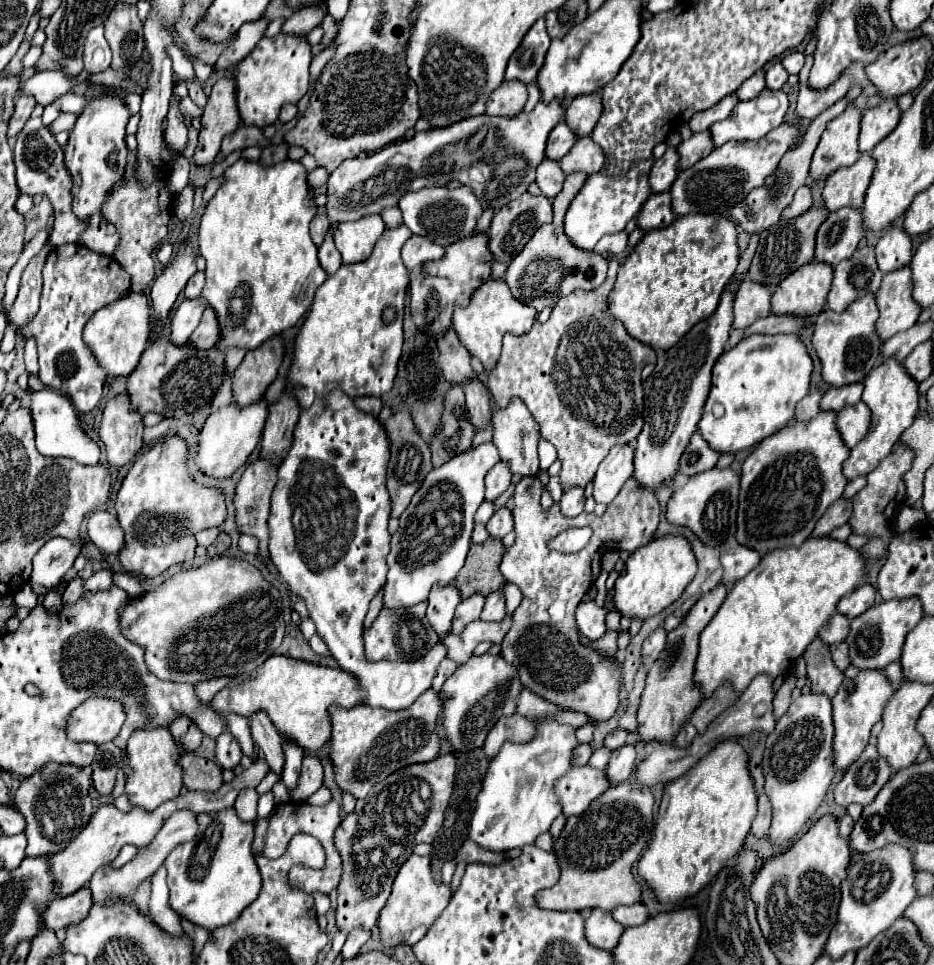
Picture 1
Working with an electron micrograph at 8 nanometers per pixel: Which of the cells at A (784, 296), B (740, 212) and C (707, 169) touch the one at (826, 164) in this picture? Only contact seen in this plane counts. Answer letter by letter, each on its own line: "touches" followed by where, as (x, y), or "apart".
A: apart
B: touches (821, 135)
C: apart

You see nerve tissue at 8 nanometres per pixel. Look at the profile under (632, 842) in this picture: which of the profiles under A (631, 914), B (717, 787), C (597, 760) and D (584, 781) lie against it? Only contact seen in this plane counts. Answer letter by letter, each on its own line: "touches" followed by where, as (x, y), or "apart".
A: touches (624, 904)
B: touches (642, 852)
C: apart
D: touches (590, 804)

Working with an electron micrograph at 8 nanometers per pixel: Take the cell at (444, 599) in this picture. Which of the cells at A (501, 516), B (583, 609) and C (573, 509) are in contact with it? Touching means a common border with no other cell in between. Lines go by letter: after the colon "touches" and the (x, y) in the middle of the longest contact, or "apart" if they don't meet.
A: apart
B: apart
C: apart

